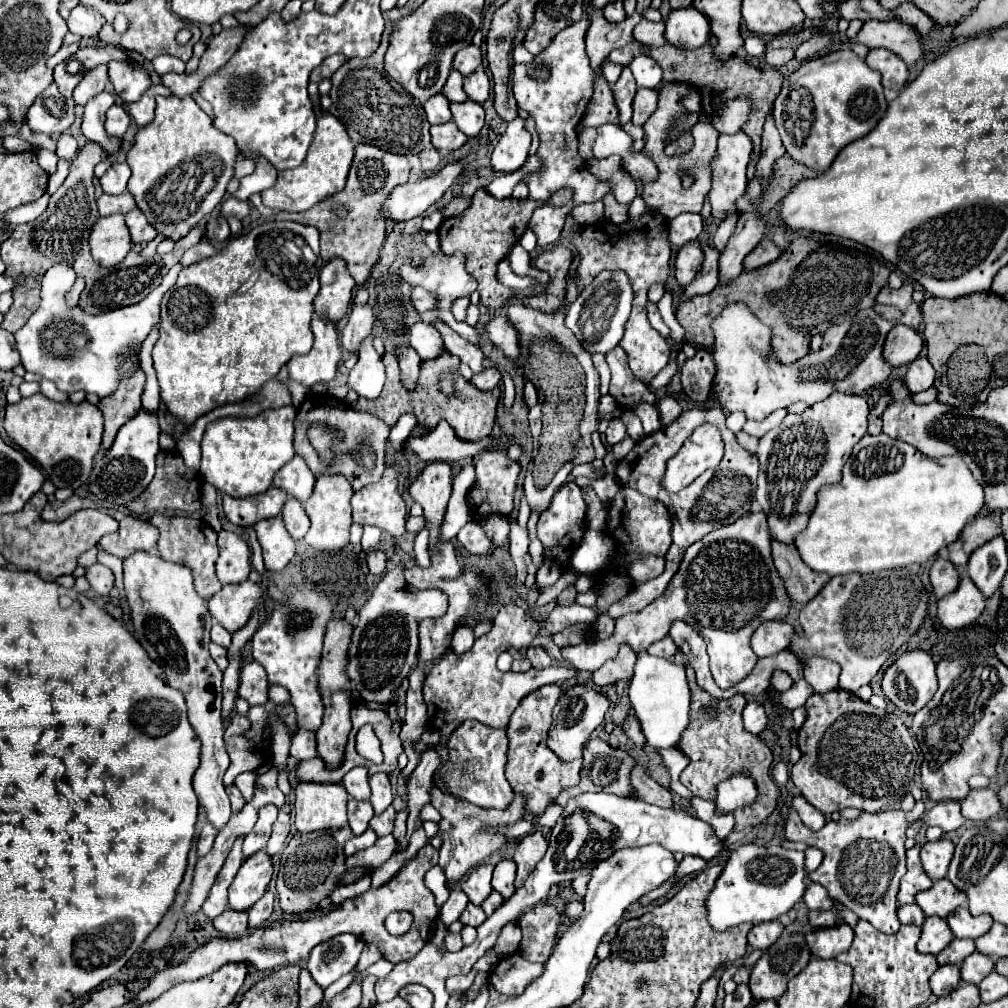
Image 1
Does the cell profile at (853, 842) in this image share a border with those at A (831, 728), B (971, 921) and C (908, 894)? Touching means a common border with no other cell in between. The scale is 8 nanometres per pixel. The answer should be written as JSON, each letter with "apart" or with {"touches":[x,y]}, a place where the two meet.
{"A":{"touches":[877,811]},"B":"apart","C":{"touches":[901,878]}}

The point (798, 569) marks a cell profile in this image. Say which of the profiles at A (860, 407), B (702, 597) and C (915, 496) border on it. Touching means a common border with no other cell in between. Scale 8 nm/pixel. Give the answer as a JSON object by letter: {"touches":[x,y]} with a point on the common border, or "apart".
{"A":{"touches":[781,541]},"B":{"touches":[778,573]},"C":{"touches":[807,565]}}

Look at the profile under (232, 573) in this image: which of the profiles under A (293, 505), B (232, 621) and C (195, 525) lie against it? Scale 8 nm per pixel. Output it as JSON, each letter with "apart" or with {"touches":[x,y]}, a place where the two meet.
{"A":"apart","B":{"touches":[235,583]},"C":{"touches":[217,559]}}

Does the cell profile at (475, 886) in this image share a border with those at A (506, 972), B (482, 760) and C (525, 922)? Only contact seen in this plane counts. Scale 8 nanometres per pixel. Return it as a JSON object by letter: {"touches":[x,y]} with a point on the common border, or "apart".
{"A":"apart","B":"apart","C":"apart"}

